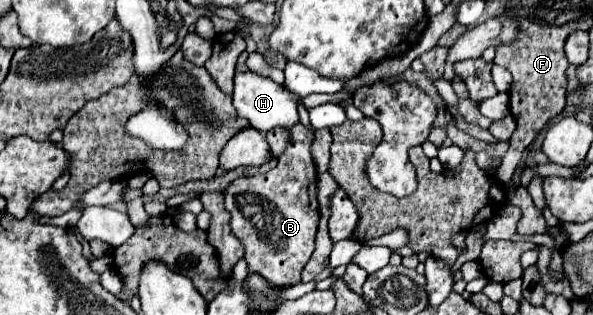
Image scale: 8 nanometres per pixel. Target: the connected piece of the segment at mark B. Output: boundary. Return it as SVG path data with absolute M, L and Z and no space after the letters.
M297 122L289 130L291 142L279 156L277 168L251 178L237 178L225 190L225 208L231 214L231 230L245 246L249 274L263 276L275 288L295 286L301 270L315 250L319 224L317 170L311 158L313 130Z

